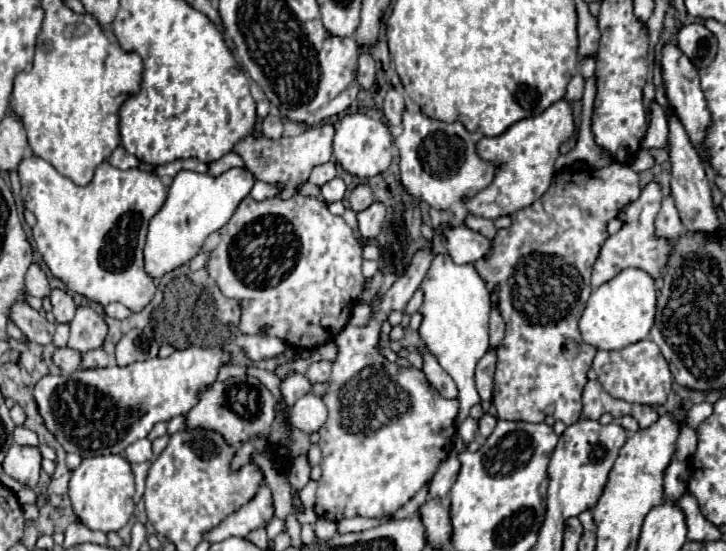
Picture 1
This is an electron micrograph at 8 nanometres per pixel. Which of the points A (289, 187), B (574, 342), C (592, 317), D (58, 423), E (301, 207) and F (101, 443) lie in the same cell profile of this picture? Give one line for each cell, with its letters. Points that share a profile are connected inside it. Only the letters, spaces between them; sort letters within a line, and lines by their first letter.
A
B
C
D F
E

